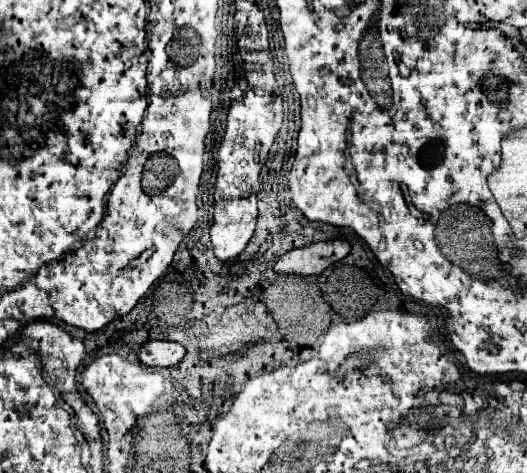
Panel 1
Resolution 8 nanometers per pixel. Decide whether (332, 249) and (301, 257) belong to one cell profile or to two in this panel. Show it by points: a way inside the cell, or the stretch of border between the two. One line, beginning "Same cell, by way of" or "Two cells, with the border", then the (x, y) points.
Same cell, by way of (316, 251)

